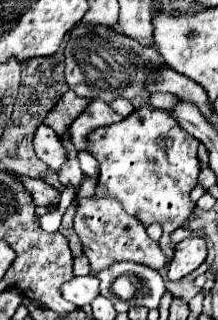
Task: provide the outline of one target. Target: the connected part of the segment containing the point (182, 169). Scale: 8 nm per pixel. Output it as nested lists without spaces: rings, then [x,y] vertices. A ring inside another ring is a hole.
[[[149,107],[133,111],[127,119],[101,127],[89,135],[89,153],[99,161],[95,197],[115,197],[123,209],[139,217],[145,227],[159,223],[163,227],[159,245],[167,261],[173,257],[169,235],[183,225],[193,207],[189,193],[197,185],[197,145],[199,141],[189,135],[171,113]],[[151,161],[155,161],[155,165],[149,165]]]

